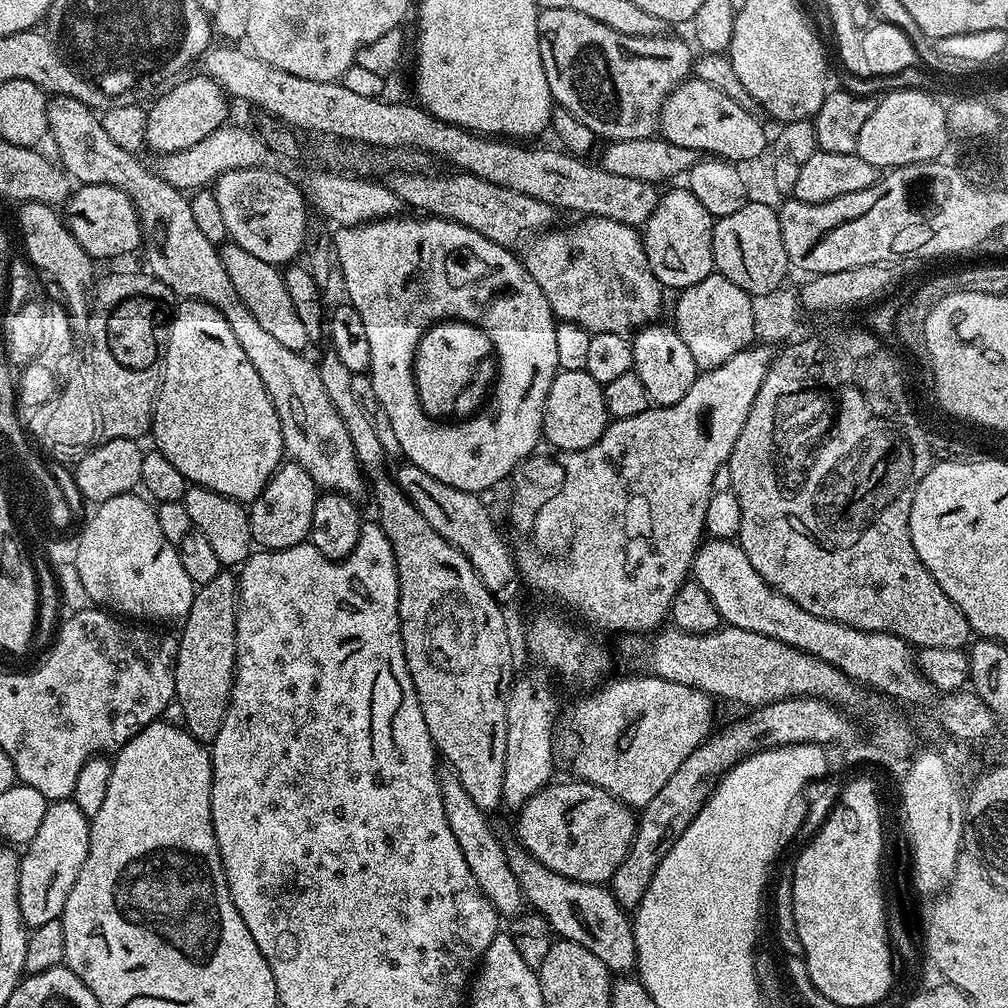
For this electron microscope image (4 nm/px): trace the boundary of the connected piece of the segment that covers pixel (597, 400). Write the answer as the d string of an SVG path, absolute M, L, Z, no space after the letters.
M557 371L550 386L550 394L544 407L544 426L542 436L561 453L577 452L586 446L594 446L598 438L608 429L610 417L604 401L604 389L586 371Z

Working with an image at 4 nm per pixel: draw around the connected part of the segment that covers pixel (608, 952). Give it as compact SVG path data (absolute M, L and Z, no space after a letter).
M509 843L504 854L510 862L510 870L514 870L514 876L518 878L525 901L546 918L559 939L586 946L594 958L602 958L602 962L613 974L628 974L635 969L636 943L632 933L632 920L611 890L603 884L571 880L542 866L542 862L534 859L519 843Z

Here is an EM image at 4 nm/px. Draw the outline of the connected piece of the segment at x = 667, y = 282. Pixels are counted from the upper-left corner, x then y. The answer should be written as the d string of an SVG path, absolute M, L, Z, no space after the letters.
M687 187L672 188L661 195L654 214L642 225L644 253L656 281L665 289L683 290L713 275L712 225L714 217Z

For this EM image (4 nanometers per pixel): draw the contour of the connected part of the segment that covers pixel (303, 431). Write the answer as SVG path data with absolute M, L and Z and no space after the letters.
M52 96L48 101L48 136L50 140L56 143L56 152L60 155L59 163L62 165L63 171L77 185L81 184L109 184L118 190L122 190L126 195L132 199L132 205L136 207L136 213L140 219L140 235L142 237L142 253L148 259L146 265L147 271L153 276L157 276L160 281L166 286L170 286L170 290L175 292L177 297L186 300L201 300L207 304L213 304L214 307L220 311L222 318L226 318L226 322L230 322L230 330L234 330L234 338L238 338L238 346L242 346L242 350L246 350L246 358L250 358L250 366L254 366L254 370L258 370L258 378L262 378L262 382L266 386L266 390L270 394L270 402L274 402L274 410L278 414L278 422L282 426L282 442L284 443L285 453L296 463L302 466L302 470L306 470L306 474L310 474L310 478L314 478L317 489L327 492L336 492L338 495L348 496L353 501L359 501L359 496L364 492L364 482L366 486L366 476L361 469L360 462L356 457L354 450L354 443L351 441L349 431L346 430L346 425L339 417L338 410L334 408L334 403L330 400L326 389L322 386L322 378L319 377L319 370L317 365L311 360L307 360L307 355L290 350L287 346L281 346L276 339L272 337L263 326L258 323L258 318L254 318L254 314L250 314L250 310L246 306L246 302L242 302L242 298L238 298L238 290L234 290L234 282L230 282L230 274L226 274L226 270L222 267L222 258L220 257L220 250L217 245L210 242L210 238L206 238L206 234L202 234L202 230L198 230L198 225L194 222L194 214L190 214L190 199L181 189L170 186L170 182L161 179L157 171L150 172L139 160L137 153L130 150L124 150L117 143L112 141L106 131L103 130L101 117L97 115L93 109L87 108L82 102L78 102L69 96Z

